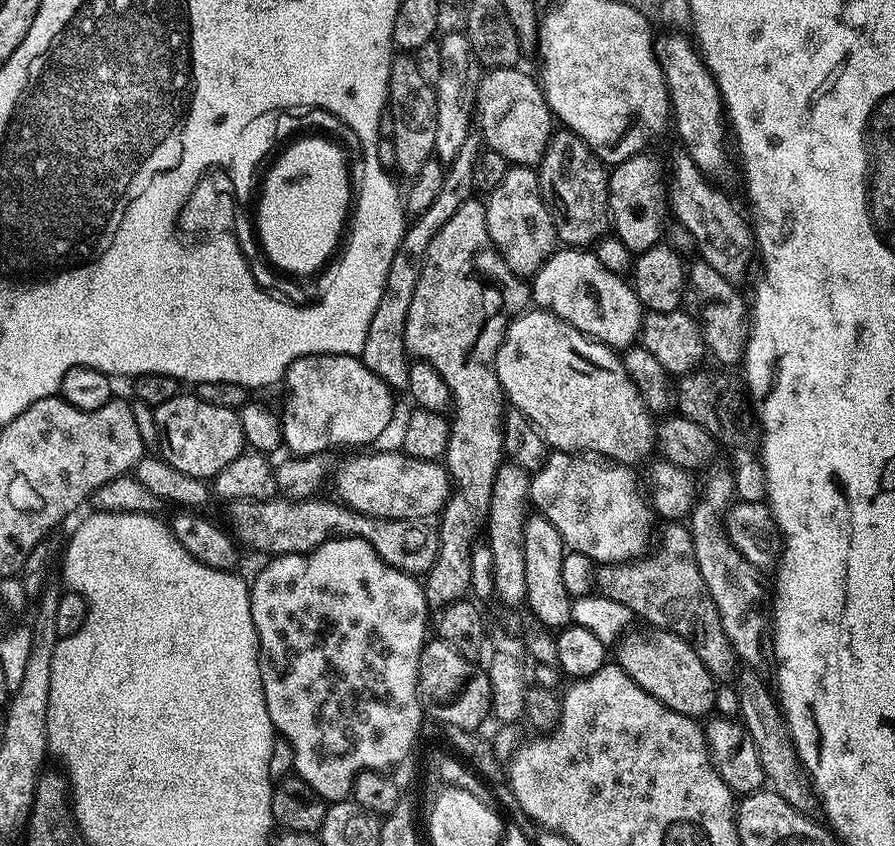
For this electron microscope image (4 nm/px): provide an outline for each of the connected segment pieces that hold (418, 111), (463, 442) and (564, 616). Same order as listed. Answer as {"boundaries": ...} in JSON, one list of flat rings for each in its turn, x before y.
{"boundaries":[[[400,54,392,61,388,79,387,111,394,122,394,134,390,144,396,147,396,164,408,175,415,177,420,173,426,161,434,156,434,126,438,126,436,117,436,89,422,78,415,59,408,54]],[[479,198,462,202,446,226,434,234,434,242,430,242,430,250,426,250,418,286,414,286,410,314,406,314,409,353,434,366,452,395,452,433,446,467,449,477,455,481,454,491,444,511,439,513,440,545,436,561,423,581,424,596,432,610,465,599,472,587,472,545,477,539,476,531,479,528,481,531,487,521,494,478,505,459,500,425,506,397,500,391,496,355,509,324,530,304,529,281,512,272,494,246,486,226,484,205,485,201]],[[532,514,524,521,522,530,522,558,526,560,526,608,538,621,551,630,567,628,572,623,572,601,565,584,562,583,562,558,566,545,562,534,552,523,539,514]]]}

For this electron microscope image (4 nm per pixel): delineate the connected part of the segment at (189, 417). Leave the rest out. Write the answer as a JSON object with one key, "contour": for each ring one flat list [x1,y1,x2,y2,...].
{"contour":[[181,394,170,398,170,402,162,402,162,406,154,411,158,455,174,466,174,470,182,470,182,474,211,481,224,467,230,466,234,458,246,451,242,417,235,408,210,406,210,402,202,402,195,394]]}

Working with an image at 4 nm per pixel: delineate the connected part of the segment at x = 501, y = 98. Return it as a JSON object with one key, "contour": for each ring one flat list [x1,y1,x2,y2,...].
{"contour":[[519,67,494,68,485,71,480,77,480,85,476,91,476,111,474,124,480,133,481,141,489,149,496,151,512,166,536,166,544,151,548,148,548,139,554,131,554,117,548,108,546,98,542,94,539,83,532,80]]}

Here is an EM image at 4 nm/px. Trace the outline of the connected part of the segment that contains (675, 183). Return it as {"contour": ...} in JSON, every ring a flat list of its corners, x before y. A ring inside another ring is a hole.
{"contour":[[680,150,672,160,672,173,666,176,666,204,670,209,674,219,681,223,686,230,690,231,696,239,696,249,699,259,706,262,706,266,710,266,714,270,718,270,718,274,722,274,733,282,740,282,744,276,744,271,748,268,748,263,754,260,754,241,749,223,740,217,738,209,732,205,732,200,724,192,719,192,710,181,707,180,705,169,698,167,688,153]]}

